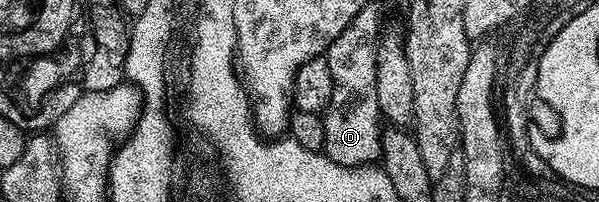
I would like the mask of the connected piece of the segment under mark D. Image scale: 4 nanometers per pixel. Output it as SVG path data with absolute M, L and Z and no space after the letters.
M367 29L345 31L327 48L329 72L333 74L333 95L321 116L325 123L325 143L322 152L333 163L345 167L371 165L380 160L377 138L385 125L377 103L377 55L371 57L371 33Z

